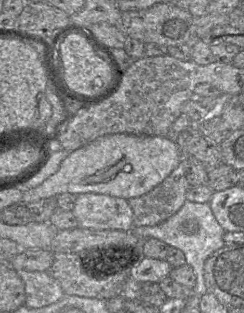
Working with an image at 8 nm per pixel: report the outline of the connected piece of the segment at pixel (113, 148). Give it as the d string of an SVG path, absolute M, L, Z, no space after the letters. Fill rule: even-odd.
M107 134L70 152L58 171L37 187L23 189L21 203L28 205L61 193L99 193L129 200L142 196L160 184L180 161L181 151L176 141L168 136Z

